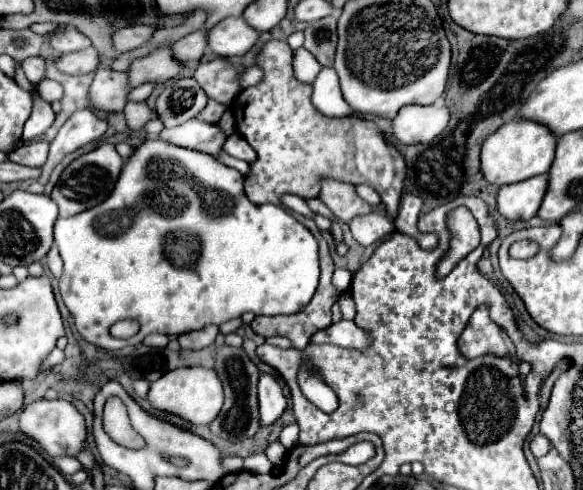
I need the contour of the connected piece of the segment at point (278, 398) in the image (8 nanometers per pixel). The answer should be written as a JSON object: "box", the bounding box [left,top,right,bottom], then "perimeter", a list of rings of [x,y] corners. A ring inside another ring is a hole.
{"box":[258,375,286,425],"perimeter":[[[260,375],[258,383],[258,399],[260,399],[260,421],[262,425],[274,423],[286,407],[286,397],[282,393],[282,387],[274,375]]]}

